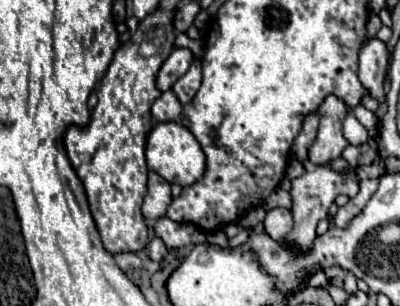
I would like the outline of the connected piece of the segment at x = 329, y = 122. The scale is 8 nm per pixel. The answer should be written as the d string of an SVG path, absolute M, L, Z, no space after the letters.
M327 96L319 108L319 132L309 148L309 162L327 164L341 156L349 144L343 136L343 120L347 116L347 104L337 96Z

